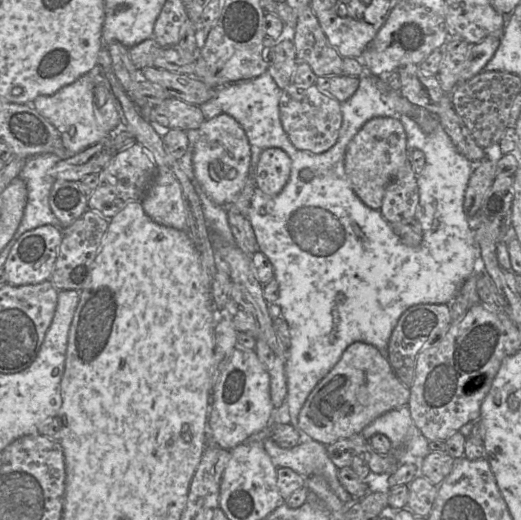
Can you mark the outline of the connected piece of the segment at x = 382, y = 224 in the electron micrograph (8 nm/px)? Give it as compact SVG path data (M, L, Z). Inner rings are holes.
M268 71L262 75L246 80L237 81L232 84L228 84L220 87L216 90L216 94L213 98L207 102L198 105L206 119L214 118L222 113L226 113L232 116L238 121L238 123L244 129L251 147L251 162L250 162L250 175L253 175L256 185L256 168L261 154L264 150L270 147L281 148L284 150L291 159L291 172L290 177L283 188L283 190L275 195L269 196L262 192L258 187L255 188L251 205L248 211L248 219L254 229L254 233L257 239L259 250L265 254L273 265L274 278L279 285L279 296L274 304L278 305L281 310L281 315L288 324L290 332L290 346L286 352L286 377L287 377L287 398L286 403L283 403L278 409L274 408L272 424L291 424L295 428L298 426L299 413L305 404L306 399L316 387L316 385L330 372L330 370L338 363L342 354L348 346L354 342L365 342L376 347L381 353L386 355L388 349L388 343L391 334L398 323L398 320L402 314L409 308L419 304L450 304L454 298L459 294L459 291L463 283L477 271L479 260L476 259L476 243L473 236L473 232L469 226L469 219L465 215L463 209L463 202L465 197L465 191L473 171L473 165L466 157L458 152L455 145L441 129L436 129L433 133L425 133L419 127L419 125L411 118L413 116L414 104L409 102L405 97L401 95L399 91L391 89L385 77L379 77L372 75L368 72L364 72L360 78L359 86L356 92L346 101L340 104L342 112L342 125L339 132L339 137L336 143L326 152L315 154L312 152L306 152L295 148L290 142L286 132L283 129L280 115L279 115L279 101L282 90L275 83L274 79ZM375 117L395 117L401 121L405 133L406 144L409 151L419 149L425 154L425 165L422 171L417 174L417 184L419 189L419 202L416 208L414 218L417 219L422 227L423 239L419 246L410 247L403 244L398 236L393 232L391 225L385 220L380 210L371 209L366 206L352 189L351 183L345 172L345 152L349 142L356 135L356 133L362 128L362 126L370 119ZM304 168L309 168L314 172L314 178L311 181L305 182L300 178L300 172Z

